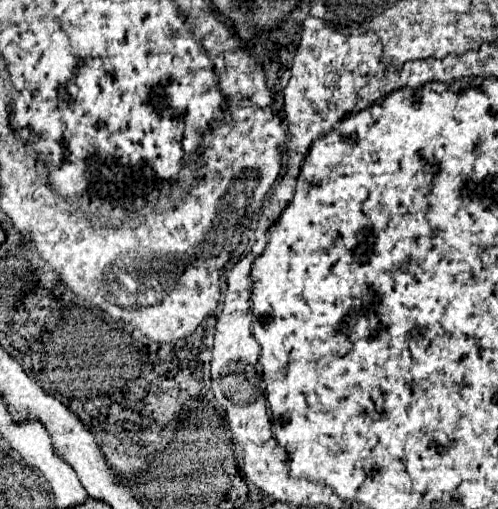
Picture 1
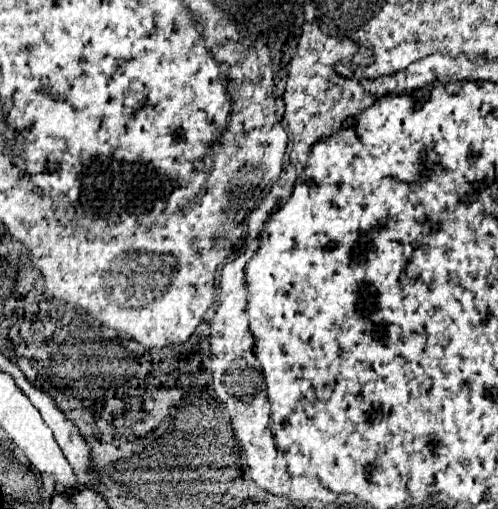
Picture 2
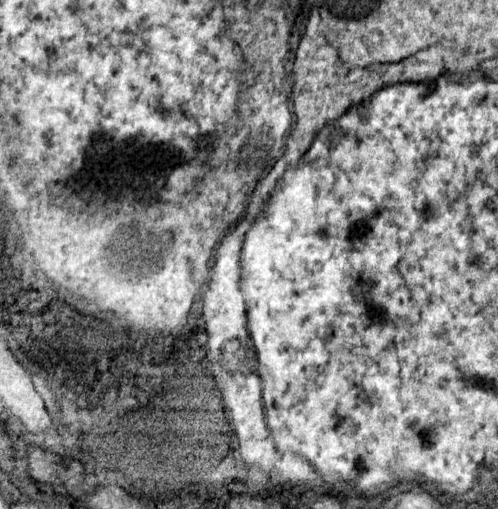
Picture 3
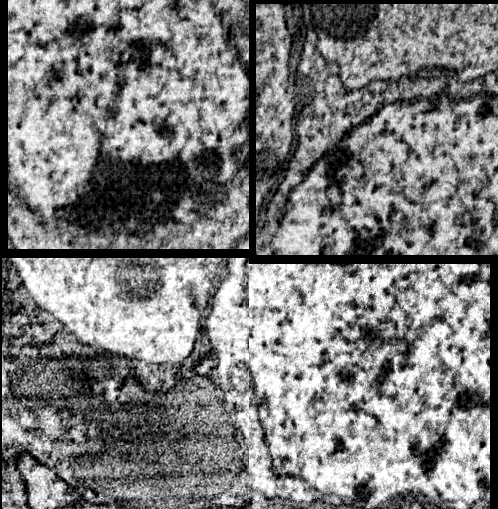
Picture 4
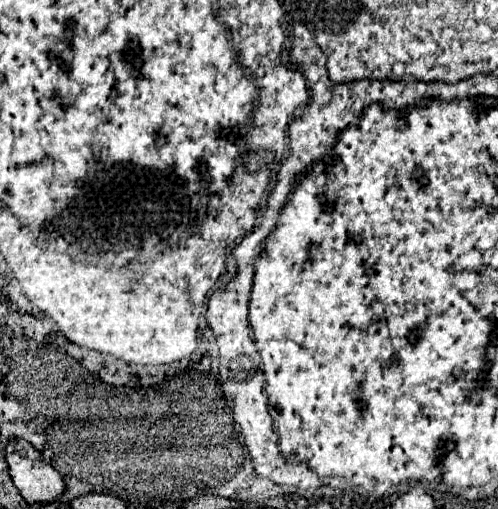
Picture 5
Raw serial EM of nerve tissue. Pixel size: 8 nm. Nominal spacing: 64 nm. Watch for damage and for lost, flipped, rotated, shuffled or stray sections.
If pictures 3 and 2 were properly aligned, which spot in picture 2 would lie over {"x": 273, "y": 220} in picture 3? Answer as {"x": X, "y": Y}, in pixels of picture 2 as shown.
{"x": 273, "y": 239}

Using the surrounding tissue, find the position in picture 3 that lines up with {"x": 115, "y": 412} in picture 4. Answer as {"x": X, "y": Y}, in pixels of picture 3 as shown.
{"x": 105, "y": 382}

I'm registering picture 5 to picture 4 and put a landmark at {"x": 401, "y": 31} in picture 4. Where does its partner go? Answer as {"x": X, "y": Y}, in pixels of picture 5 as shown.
{"x": 394, "y": 28}

